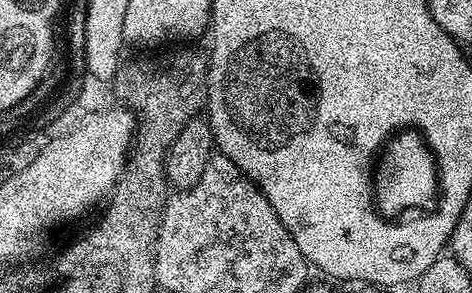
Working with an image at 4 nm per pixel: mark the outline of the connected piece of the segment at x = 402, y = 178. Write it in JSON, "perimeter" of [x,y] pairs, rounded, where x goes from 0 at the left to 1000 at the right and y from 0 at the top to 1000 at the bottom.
{"perimeter":[[[847,444],[814,498],[794,577],[790,655],[797,713],[822,747],[843,744],[867,713],[894,717],[924,683],[928,577],[922,536],[886,444]]]}

